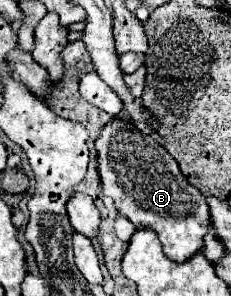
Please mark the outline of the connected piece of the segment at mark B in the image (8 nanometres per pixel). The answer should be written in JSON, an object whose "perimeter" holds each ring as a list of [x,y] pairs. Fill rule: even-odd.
{"perimeter":[[[112,118],[100,132],[96,140],[98,150],[98,172],[102,178],[102,190],[116,204],[116,210],[130,218],[136,226],[154,228],[164,252],[180,262],[204,248],[204,236],[210,228],[208,224],[208,204],[206,198],[184,178],[178,162],[152,140],[152,134],[138,130],[126,118]]]}

